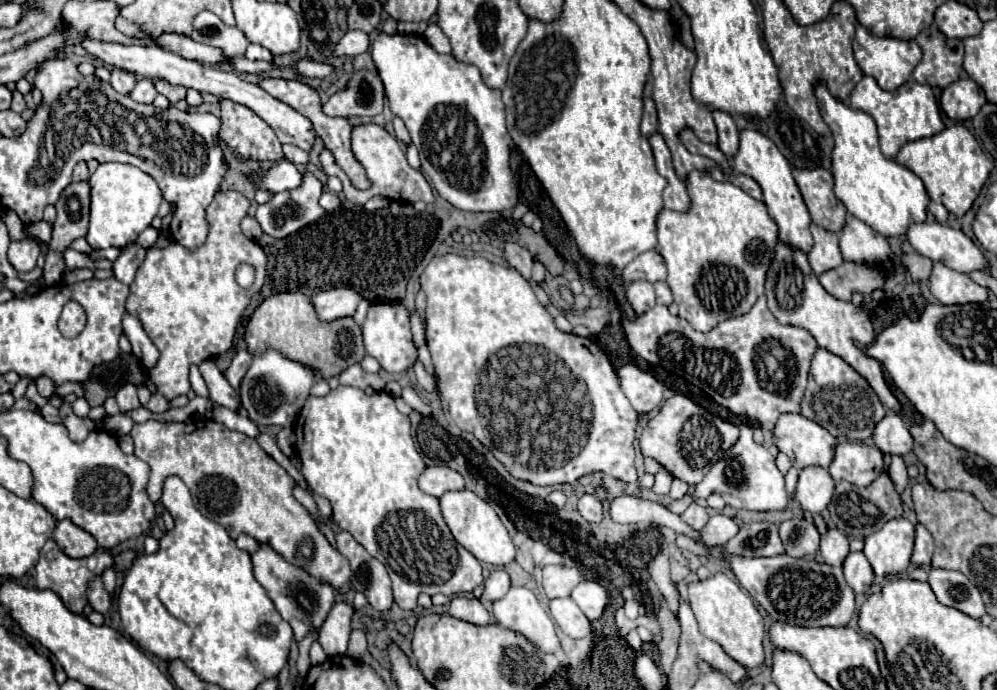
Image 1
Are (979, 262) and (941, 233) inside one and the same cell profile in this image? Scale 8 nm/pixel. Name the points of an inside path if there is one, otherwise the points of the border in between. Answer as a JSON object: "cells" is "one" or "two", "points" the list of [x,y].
{"cells":"one","points":[[945,245]]}

